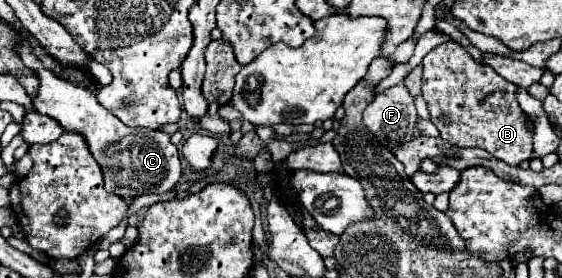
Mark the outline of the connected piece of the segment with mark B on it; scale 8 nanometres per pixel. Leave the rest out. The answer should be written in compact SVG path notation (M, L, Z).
M448 40L448 42L436 46L432 52L428 52L428 54L424 56L424 62L422 62L422 64L424 64L422 96L424 96L424 100L426 100L426 104L428 104L432 124L440 130L440 138L444 138L444 140L448 140L448 142L452 142L452 144L458 144L458 146L478 146L478 148L484 148L484 150L490 152L494 158L498 158L498 160L502 160L502 162L506 162L506 164L510 164L510 166L518 166L520 162L532 158L532 134L534 134L534 132L528 128L526 114L524 114L524 110L520 108L520 104L518 104L518 100L516 100L516 84L504 80L504 78L502 78L500 74L496 74L490 66L482 66L482 64L474 62L474 60L470 58L470 54L468 54L468 52L466 52L458 42L452 42L452 40Z

